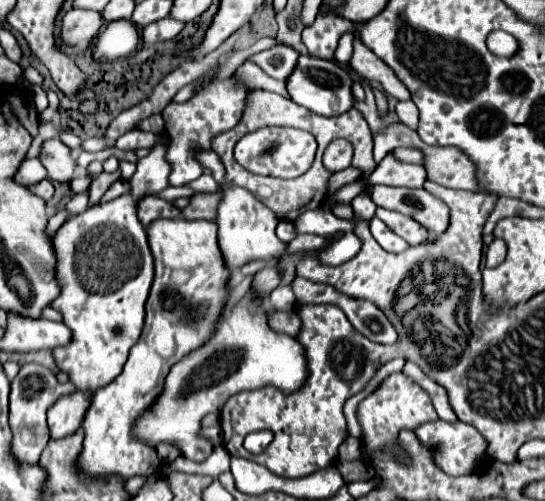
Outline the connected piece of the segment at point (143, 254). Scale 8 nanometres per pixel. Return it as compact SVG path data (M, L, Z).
M160 137L160 141L150 149L150 153L136 163L138 171L130 179L128 195L122 195L108 203L88 207L84 213L68 219L52 237L52 247L54 247L54 257L56 257L56 281L60 285L60 295L52 301L52 307L62 313L64 323L74 333L72 343L52 349L52 355L58 369L66 373L80 391L90 391L90 389L94 391L108 385L124 367L130 347L136 345L142 333L144 305L146 305L152 277L154 277L154 263L152 263L148 241L146 241L146 229L136 217L136 201L142 199L144 195L150 195L154 191L162 191L168 187L168 175L172 167L166 159L166 151L168 151L168 143L164 137Z

